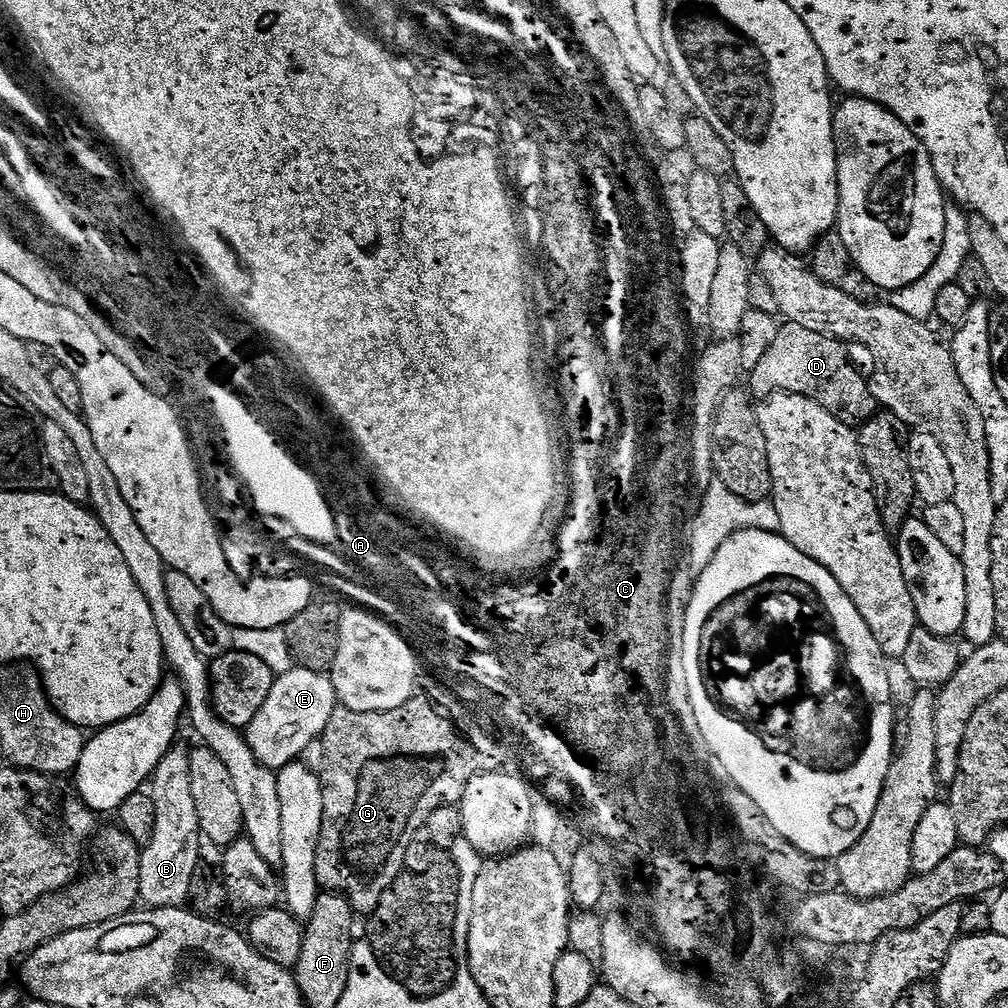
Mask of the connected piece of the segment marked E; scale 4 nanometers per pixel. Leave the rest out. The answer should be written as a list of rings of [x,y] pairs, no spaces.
[[[293,666],[288,672],[279,673],[270,690],[270,698],[266,698],[266,703],[262,705],[262,710],[254,714],[254,722],[246,729],[246,739],[250,750],[258,758],[260,764],[266,765],[267,768],[279,770],[286,767],[287,764],[299,761],[300,756],[312,743],[319,741],[326,730],[326,722],[330,722],[330,714],[338,706],[336,691],[332,685],[331,675],[316,672],[315,667],[301,668]]]

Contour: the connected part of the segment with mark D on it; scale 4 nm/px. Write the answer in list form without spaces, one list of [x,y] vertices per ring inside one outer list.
[[[781,323],[770,350],[766,350],[762,362],[758,362],[758,366],[754,366],[750,374],[751,395],[767,398],[778,392],[798,394],[830,410],[830,414],[834,414],[838,422],[853,426],[866,423],[870,417],[876,415],[878,405],[871,383],[852,365],[844,348],[847,348],[845,341],[835,340],[833,336],[814,334],[814,330],[806,330],[806,326]]]

